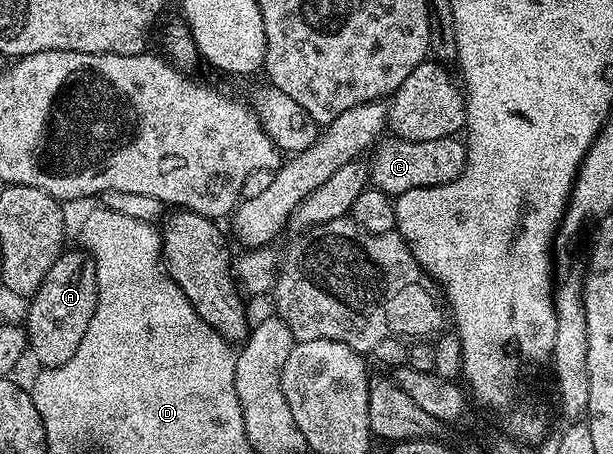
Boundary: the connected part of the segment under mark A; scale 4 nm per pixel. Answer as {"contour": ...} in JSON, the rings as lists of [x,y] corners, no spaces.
{"contour":[[[62,251],[61,257],[47,270],[47,278],[39,286],[37,293],[28,301],[28,316],[23,321],[27,333],[27,348],[41,368],[58,368],[75,355],[83,334],[95,314],[97,305],[97,275],[95,262],[88,252]]]}

